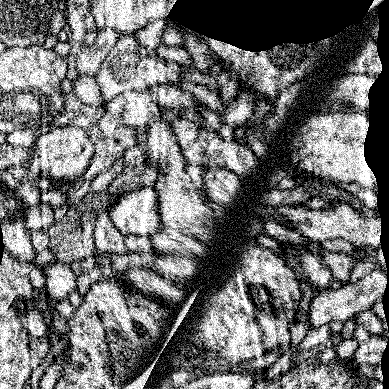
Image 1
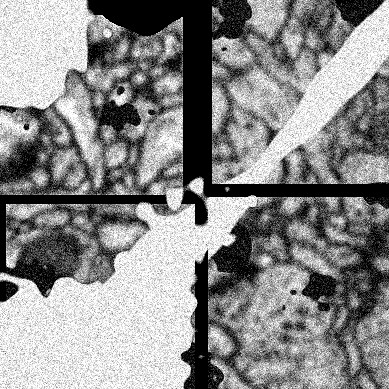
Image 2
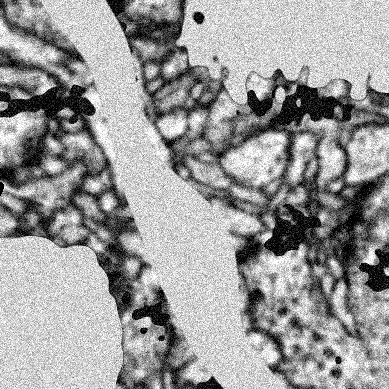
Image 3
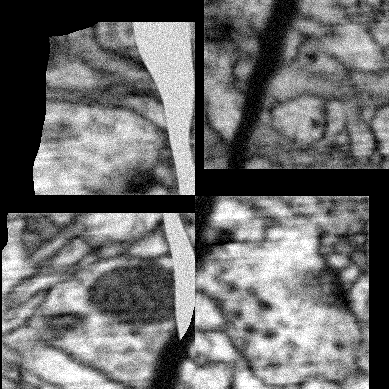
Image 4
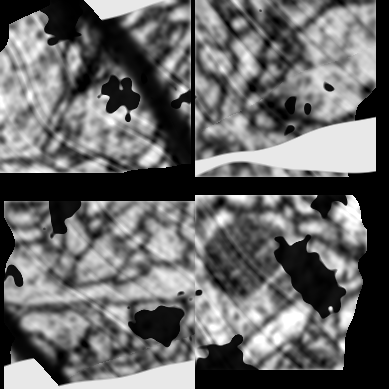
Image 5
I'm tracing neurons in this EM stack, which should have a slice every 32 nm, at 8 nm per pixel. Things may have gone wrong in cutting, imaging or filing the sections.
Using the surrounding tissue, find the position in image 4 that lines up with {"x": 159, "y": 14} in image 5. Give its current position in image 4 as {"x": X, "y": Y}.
{"x": 258, "y": 155}

